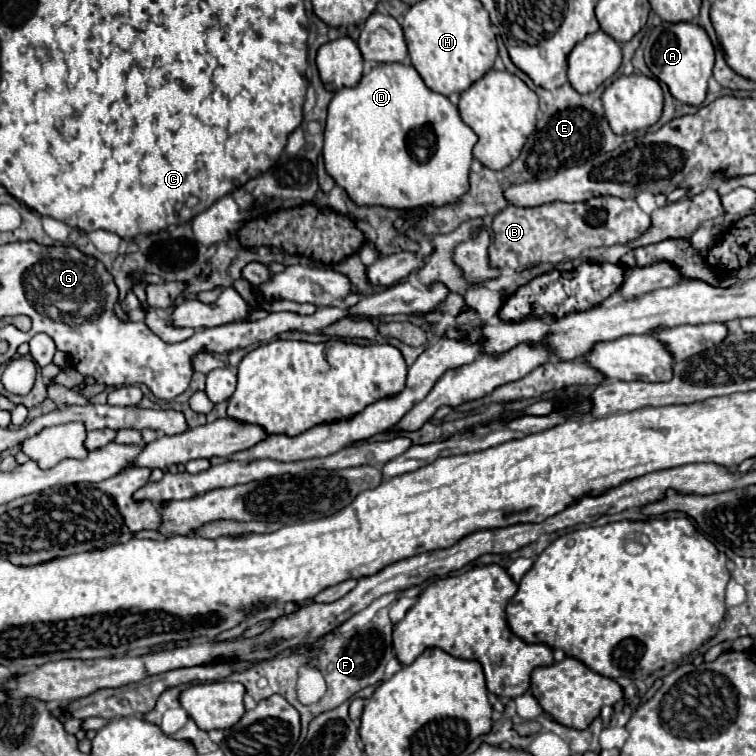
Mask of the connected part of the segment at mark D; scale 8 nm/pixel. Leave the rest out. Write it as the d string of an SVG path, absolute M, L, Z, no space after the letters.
M390 63L376 65L356 87L344 87L334 93L334 99L328 105L322 155L328 175L356 205L382 205L404 211L440 207L458 201L458 197L470 189L468 173L476 141L478 137L460 119L458 109L448 101L448 97L430 91L412 65Z

